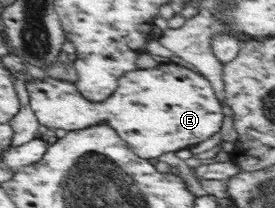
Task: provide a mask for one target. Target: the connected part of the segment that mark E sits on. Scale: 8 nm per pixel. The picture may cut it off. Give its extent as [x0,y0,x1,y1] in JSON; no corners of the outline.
[25,60,225,161]

